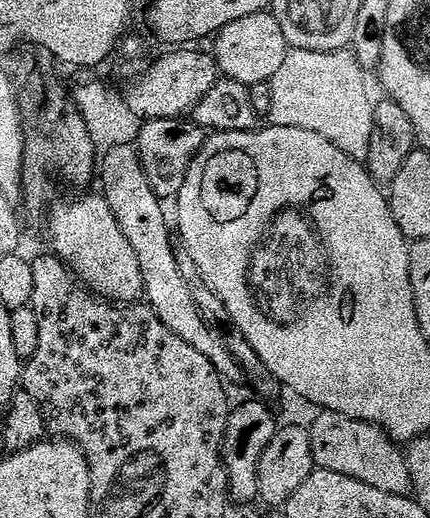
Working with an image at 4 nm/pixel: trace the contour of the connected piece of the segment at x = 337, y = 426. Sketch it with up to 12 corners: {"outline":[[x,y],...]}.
{"outline":[[321,411],[307,430],[313,461],[408,496],[406,452],[383,428]]}

